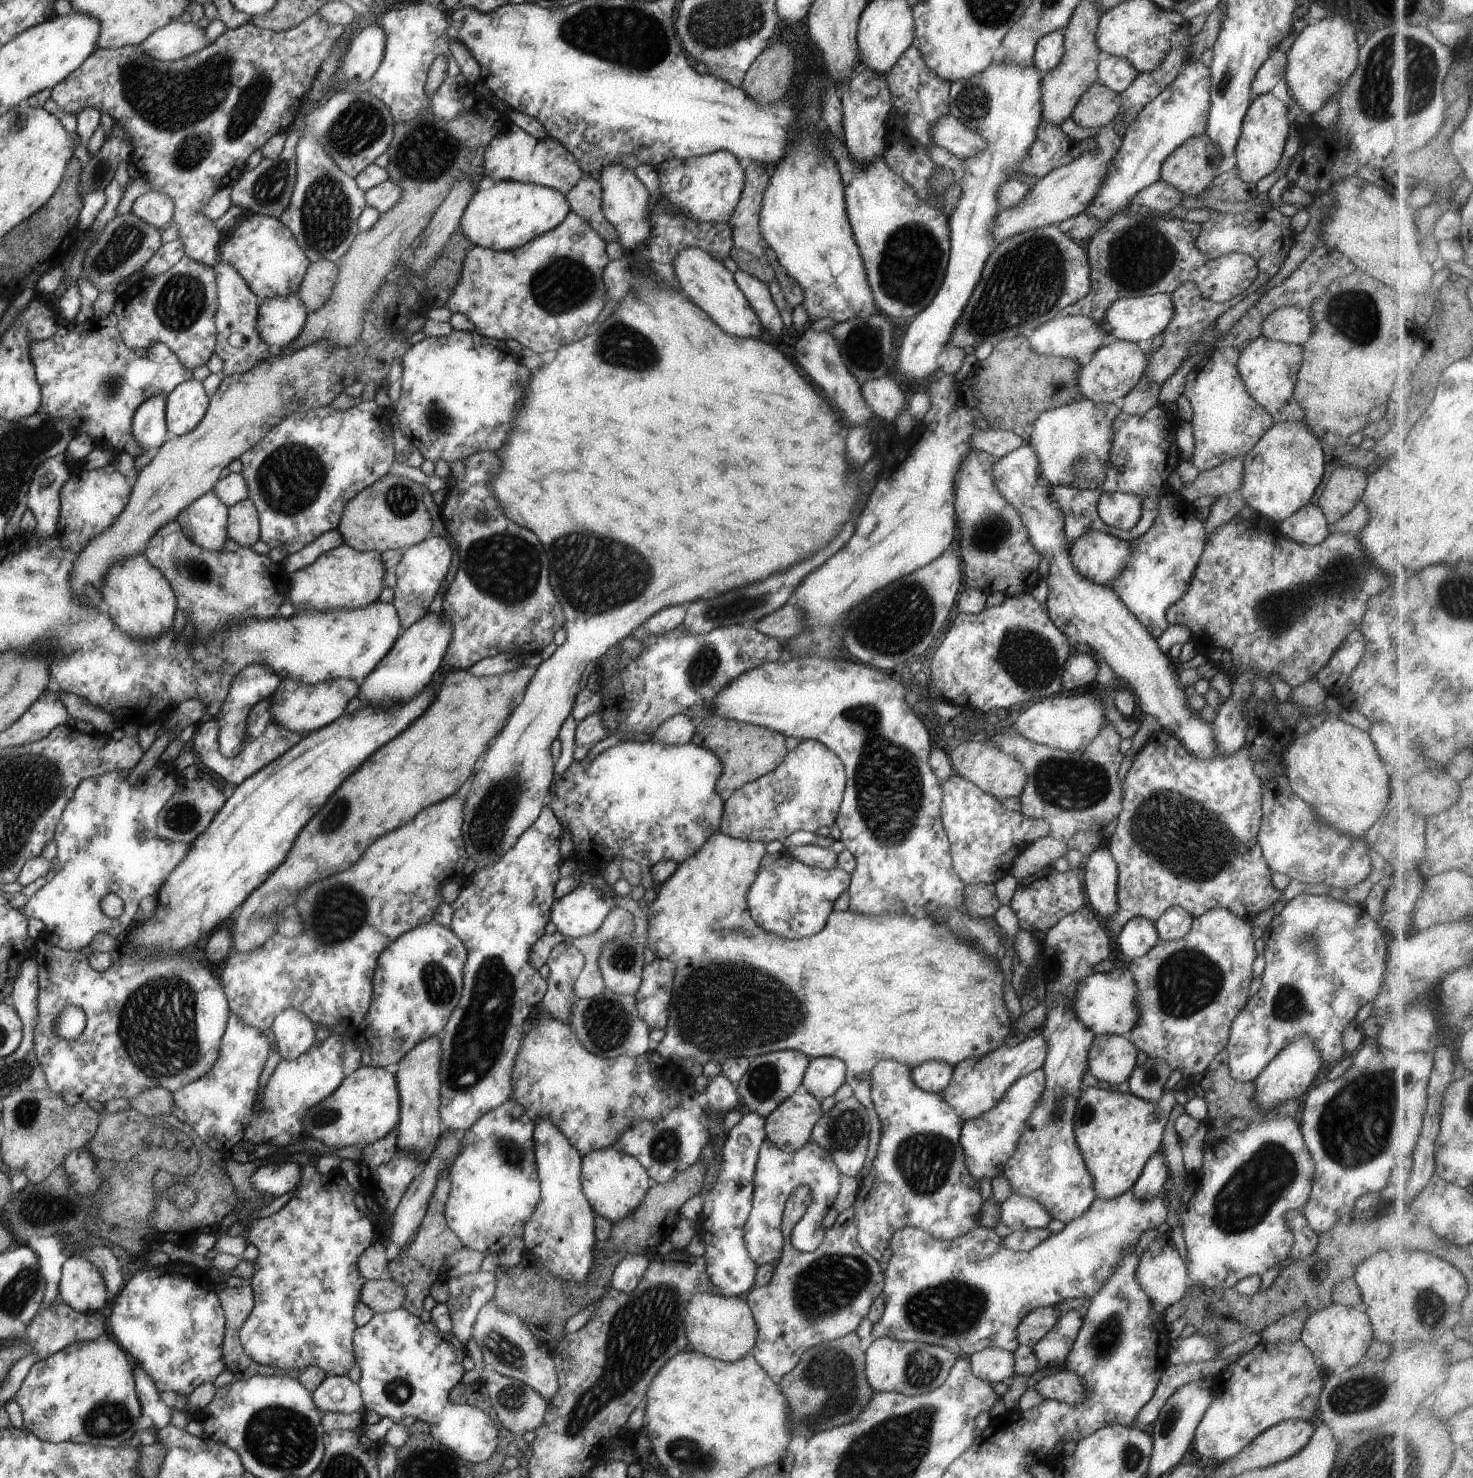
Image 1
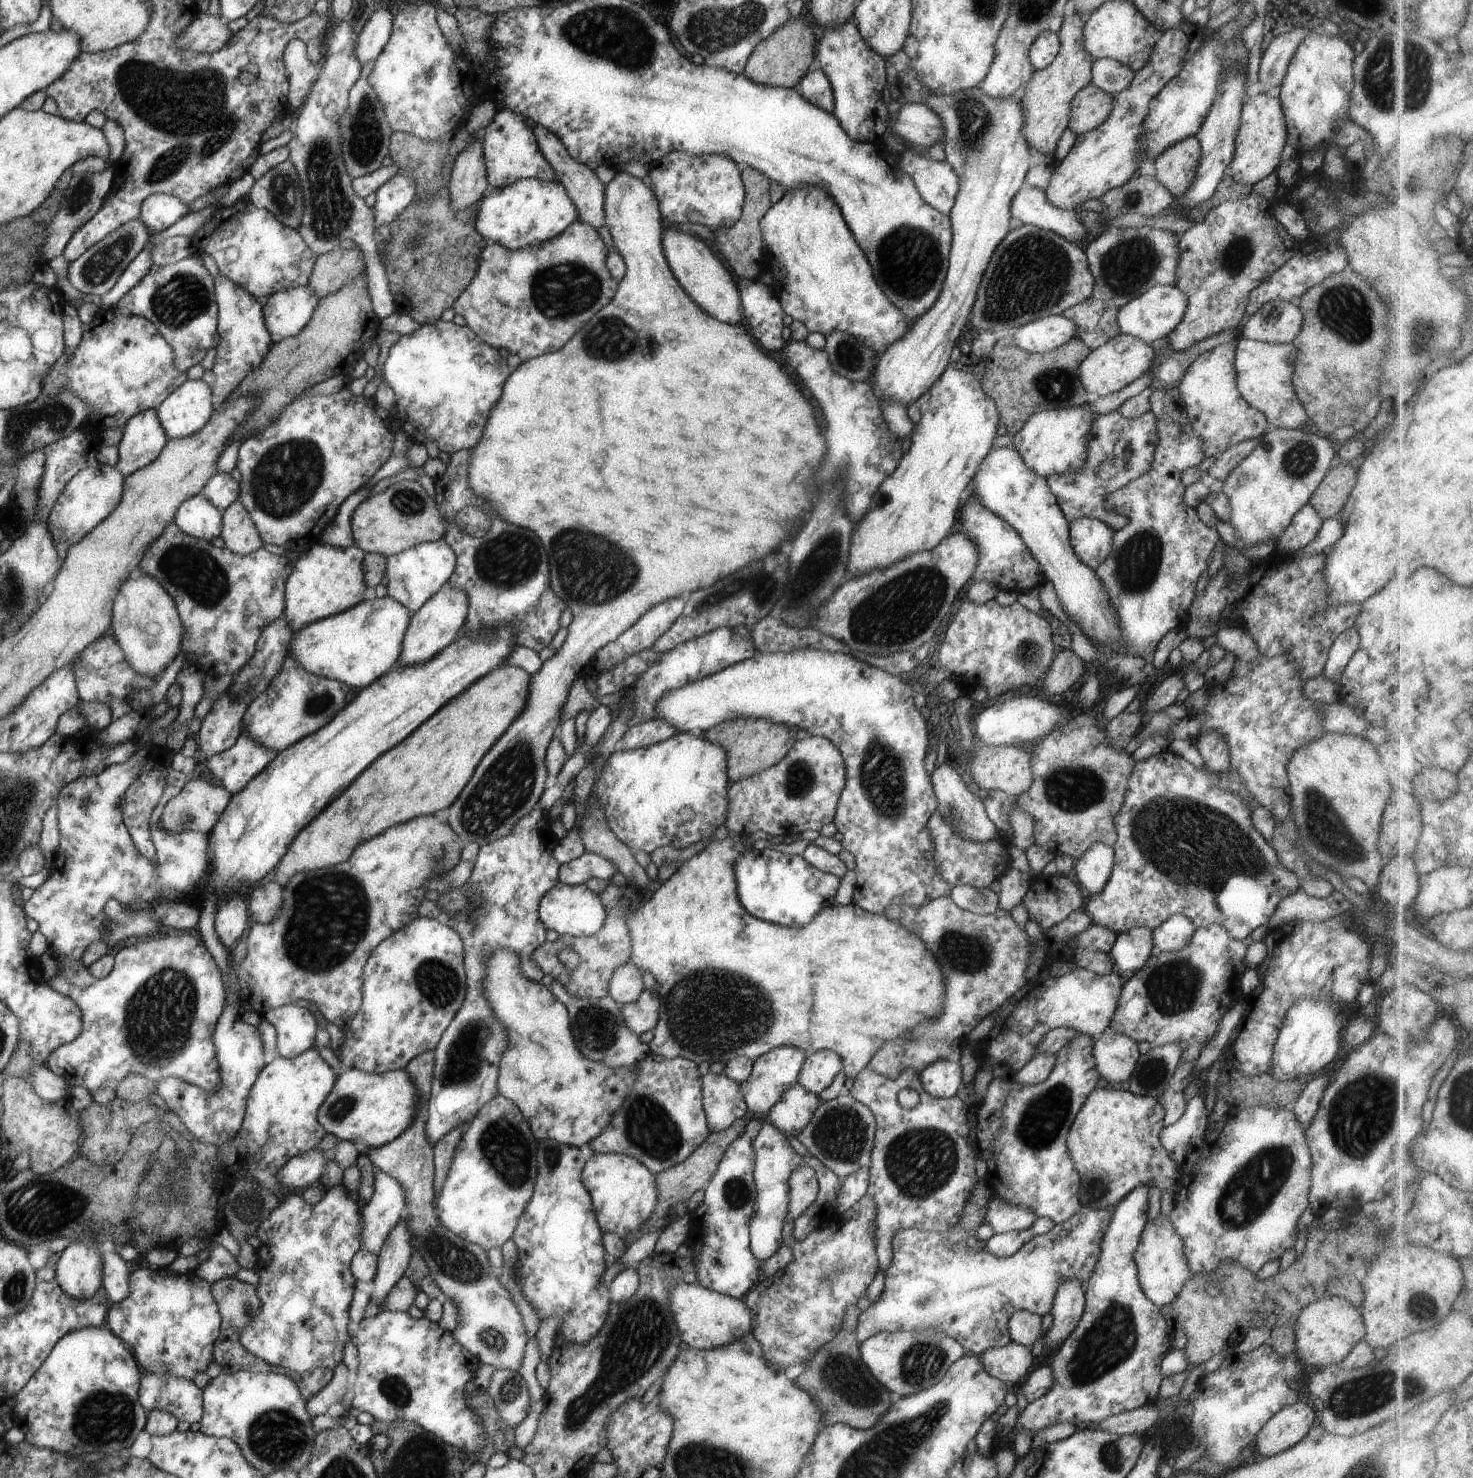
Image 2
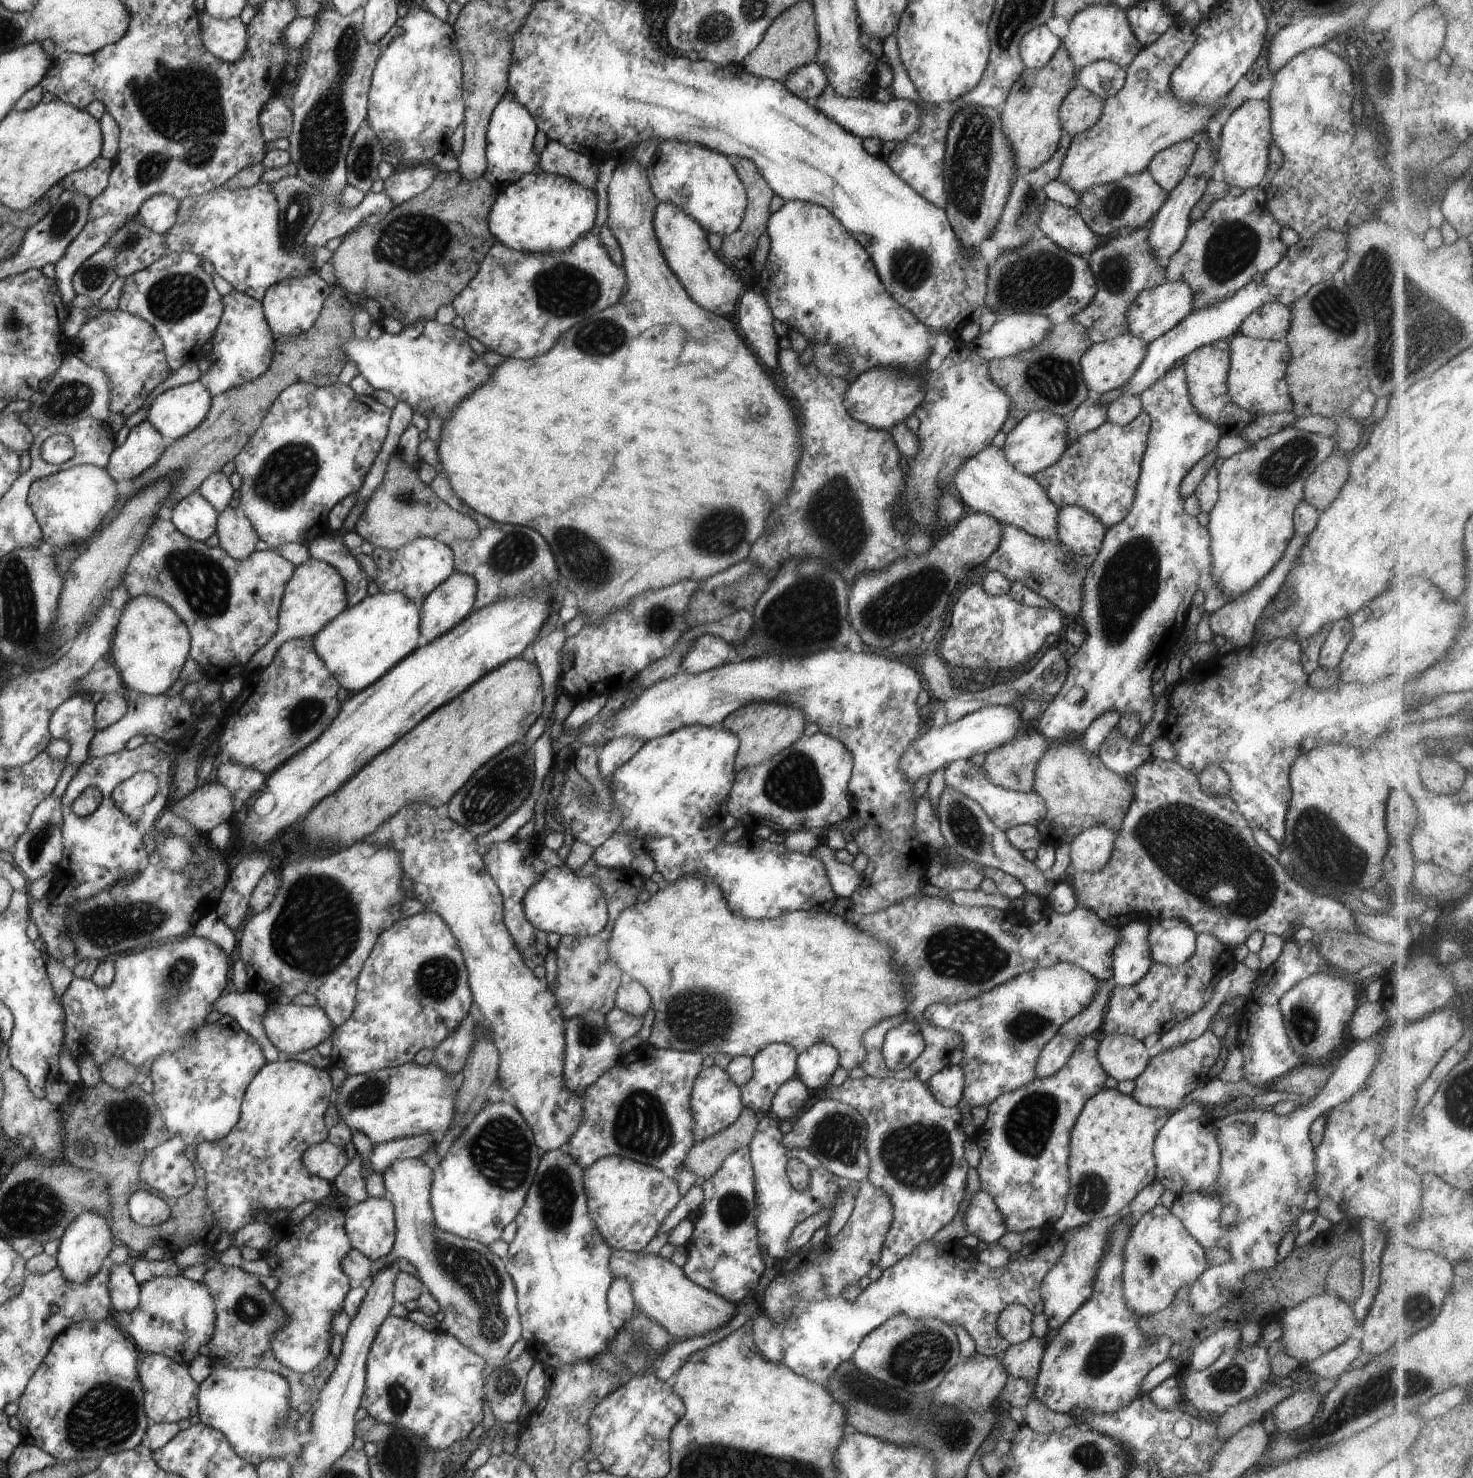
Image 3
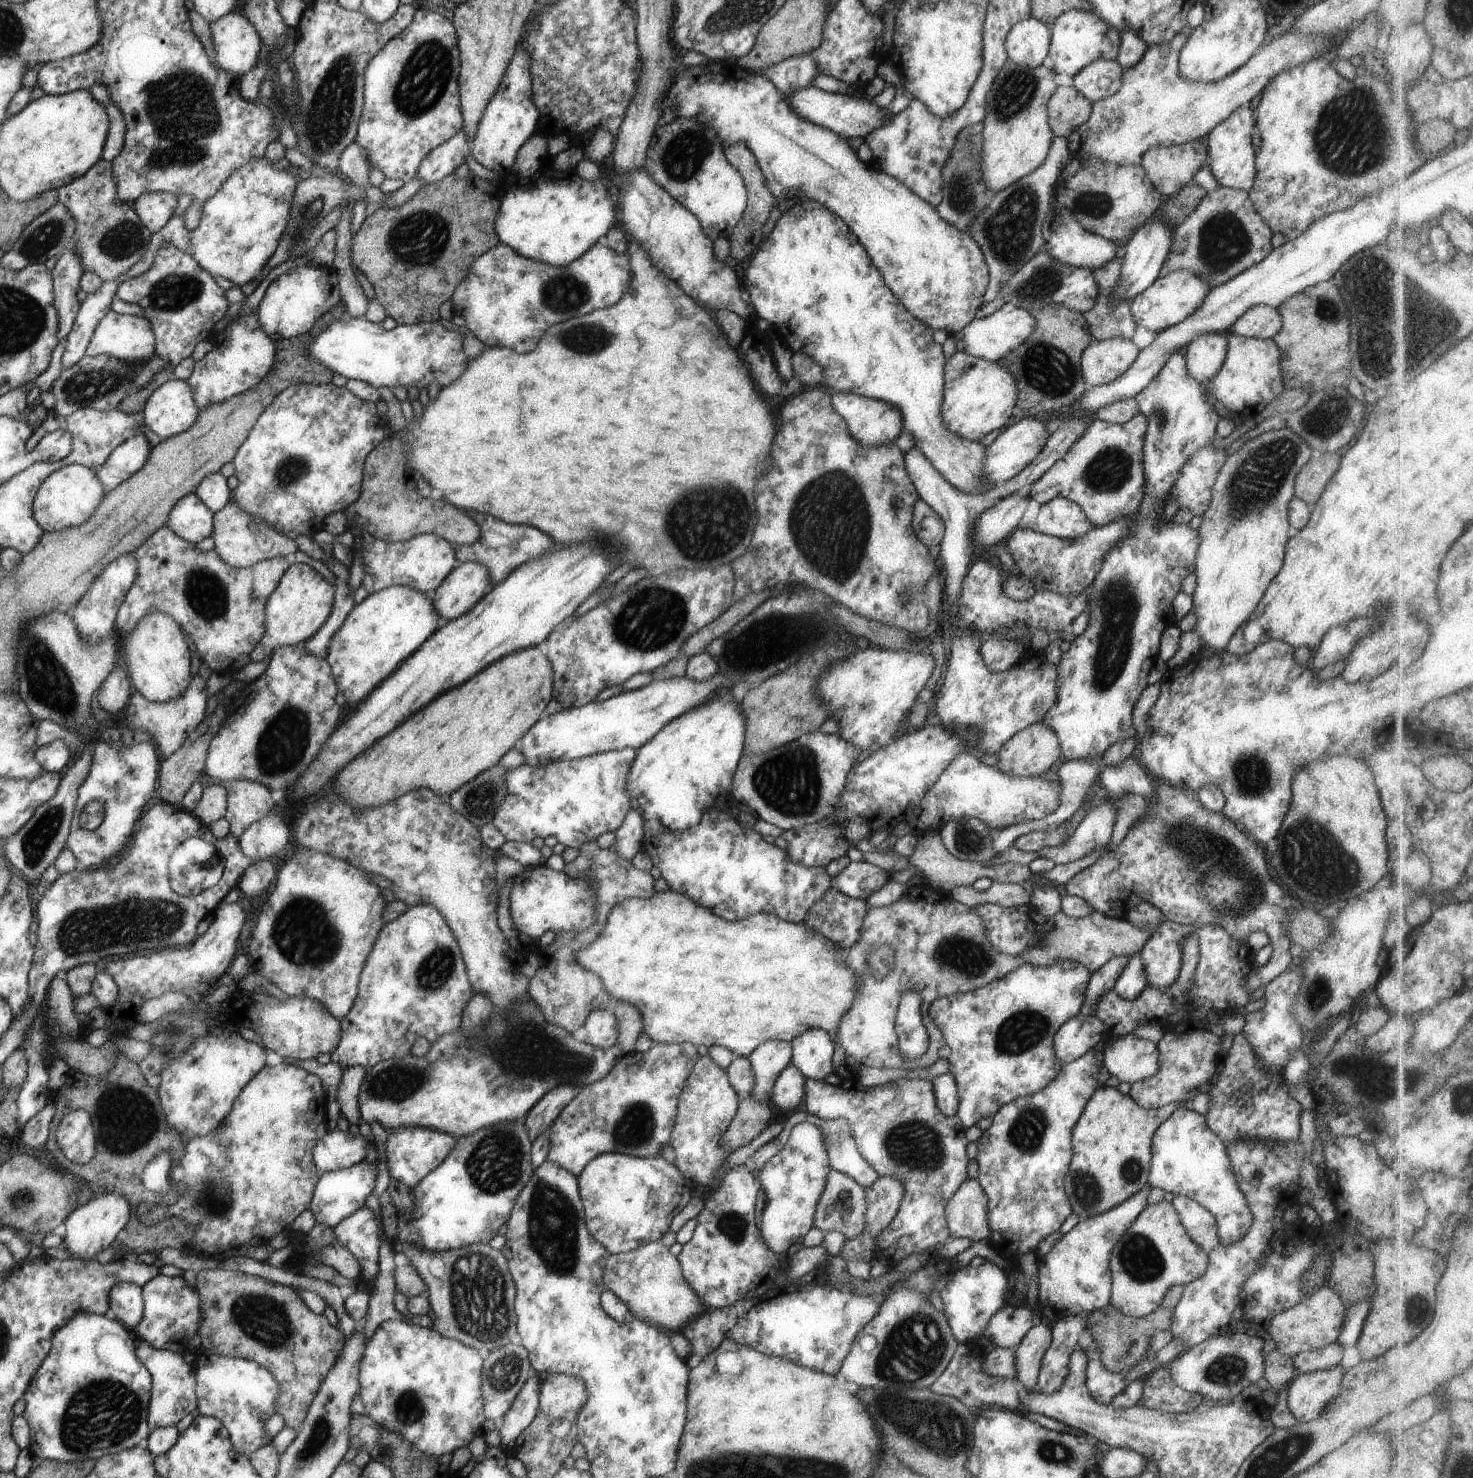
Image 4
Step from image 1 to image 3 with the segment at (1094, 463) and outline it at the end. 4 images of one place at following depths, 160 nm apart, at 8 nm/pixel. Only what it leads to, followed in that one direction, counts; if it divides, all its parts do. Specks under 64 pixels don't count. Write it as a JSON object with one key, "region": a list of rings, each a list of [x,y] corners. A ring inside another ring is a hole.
{"region":[[[1032,411],[1007,434],[1004,449],[1008,462],[1022,474],[1033,477],[1058,462],[1069,445],[1067,420],[1050,411]]]}

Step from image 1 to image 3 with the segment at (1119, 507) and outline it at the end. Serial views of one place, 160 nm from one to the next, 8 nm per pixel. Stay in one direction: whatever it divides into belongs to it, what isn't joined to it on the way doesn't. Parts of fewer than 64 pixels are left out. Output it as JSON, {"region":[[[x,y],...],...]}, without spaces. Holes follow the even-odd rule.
{"region":[[[1174,366],[1169,369],[1162,378],[1159,378],[1152,386],[1149,386],[1144,392],[1139,394],[1141,405],[1151,418],[1151,427],[1147,440],[1147,447],[1143,454],[1141,462],[1141,471],[1135,488],[1135,497],[1129,513],[1117,525],[1107,528],[1105,537],[1102,541],[1102,546],[1098,551],[1096,560],[1087,568],[1087,575],[1083,582],[1083,603],[1082,610],[1079,612],[1077,619],[1084,628],[1086,628],[1086,638],[1078,649],[1072,648],[1067,654],[1068,672],[1065,678],[1064,686],[1061,691],[1052,699],[1042,711],[1040,720],[1036,720],[1036,728],[1038,732],[1043,734],[1050,742],[1067,741],[1068,739],[1081,738],[1086,732],[1085,730],[1096,720],[1098,716],[1102,716],[1105,712],[1112,710],[1120,712],[1121,716],[1130,713],[1138,713],[1141,718],[1142,726],[1147,725],[1152,716],[1154,716],[1154,696],[1152,695],[1152,673],[1159,666],[1161,661],[1168,658],[1170,650],[1174,648],[1178,638],[1184,633],[1186,626],[1186,618],[1191,608],[1192,596],[1200,590],[1205,594],[1205,600],[1210,611],[1221,609],[1225,604],[1228,604],[1229,596],[1226,593],[1221,593],[1217,587],[1217,582],[1213,581],[1211,569],[1211,534],[1207,526],[1200,524],[1197,517],[1188,514],[1183,507],[1185,498],[1181,495],[1180,485],[1186,473],[1208,453],[1211,453],[1217,447],[1218,441],[1224,432],[1220,430],[1214,423],[1208,422],[1203,416],[1200,416],[1191,403],[1191,398],[1187,389],[1185,370],[1182,366]]]}

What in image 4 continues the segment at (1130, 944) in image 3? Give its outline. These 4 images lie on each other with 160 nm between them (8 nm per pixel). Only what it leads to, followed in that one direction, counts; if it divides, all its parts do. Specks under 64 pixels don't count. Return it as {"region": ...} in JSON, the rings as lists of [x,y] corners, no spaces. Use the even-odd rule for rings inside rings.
{"region":[[[1132,955],[1128,957],[1124,970],[1119,974],[1114,990],[1124,999],[1132,1000],[1147,987],[1147,974],[1142,957]]]}

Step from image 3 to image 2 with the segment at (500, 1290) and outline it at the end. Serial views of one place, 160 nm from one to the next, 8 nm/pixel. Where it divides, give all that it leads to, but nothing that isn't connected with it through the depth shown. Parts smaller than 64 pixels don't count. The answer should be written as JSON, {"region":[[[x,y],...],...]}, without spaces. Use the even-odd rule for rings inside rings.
{"region":[[[427,1051],[420,1054],[403,1070],[418,1086],[424,1108],[419,1110],[419,1116],[395,1141],[381,1148],[361,1147],[360,1153],[362,1156],[368,1156],[377,1169],[403,1183],[407,1200],[404,1217],[411,1229],[413,1250],[418,1250],[421,1258],[426,1262],[432,1279],[443,1293],[443,1298],[451,1299],[459,1309],[459,1326],[452,1333],[455,1340],[466,1347],[481,1364],[519,1373],[528,1336],[518,1306],[510,1302],[510,1294],[500,1284],[498,1271],[491,1266],[483,1248],[475,1243],[468,1243],[448,1231],[442,1225],[434,1205],[436,1198],[434,1146],[427,1134],[426,1103],[434,1081],[435,1052]]]}

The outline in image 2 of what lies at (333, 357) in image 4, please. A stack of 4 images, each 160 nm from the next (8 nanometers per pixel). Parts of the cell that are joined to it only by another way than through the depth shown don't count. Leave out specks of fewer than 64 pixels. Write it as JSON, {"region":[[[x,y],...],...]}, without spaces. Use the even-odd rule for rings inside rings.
{"region":[[[441,318],[433,324],[422,325],[413,334],[401,336],[384,362],[382,379],[395,393],[400,429],[408,436],[407,440],[422,445],[431,438],[441,452],[452,455],[459,451],[470,451],[483,441],[483,429],[488,416],[503,397],[503,387],[514,372],[515,369],[508,366],[498,349],[483,342],[466,326],[460,327]]]}

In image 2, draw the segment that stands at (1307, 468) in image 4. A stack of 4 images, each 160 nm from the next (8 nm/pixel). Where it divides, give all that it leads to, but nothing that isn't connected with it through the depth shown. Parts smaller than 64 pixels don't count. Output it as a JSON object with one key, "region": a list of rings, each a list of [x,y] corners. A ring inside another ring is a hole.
{"region":[[[1336,460],[1309,504],[1323,520],[1340,517],[1356,482],[1357,469]]]}

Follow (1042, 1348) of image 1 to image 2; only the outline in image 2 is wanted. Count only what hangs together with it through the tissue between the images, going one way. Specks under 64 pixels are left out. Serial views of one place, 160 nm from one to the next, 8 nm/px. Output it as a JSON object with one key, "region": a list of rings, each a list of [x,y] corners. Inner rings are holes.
{"region":[[[1069,1279],[1065,1281],[1055,1295],[1052,1313],[1052,1325],[1043,1334],[1043,1346],[1050,1348],[1052,1353],[1059,1349],[1060,1342],[1065,1342],[1072,1334],[1085,1310],[1084,1284]]]}

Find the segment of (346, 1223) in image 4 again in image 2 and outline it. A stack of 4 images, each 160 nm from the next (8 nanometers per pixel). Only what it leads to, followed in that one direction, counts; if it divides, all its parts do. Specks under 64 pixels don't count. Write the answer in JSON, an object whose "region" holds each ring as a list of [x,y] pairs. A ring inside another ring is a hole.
{"region":[[[374,1168],[376,1182],[372,1199],[363,1213],[363,1250],[379,1255],[391,1231],[404,1218],[407,1209],[403,1183],[382,1170]]]}

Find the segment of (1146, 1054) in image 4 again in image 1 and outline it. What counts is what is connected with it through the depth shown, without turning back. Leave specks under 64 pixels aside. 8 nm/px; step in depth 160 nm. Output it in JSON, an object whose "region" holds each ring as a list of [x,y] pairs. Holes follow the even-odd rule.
{"region":[[[1095,1036],[1088,1052],[1088,1073],[1117,1088],[1136,1068],[1138,1051],[1127,1036]]]}

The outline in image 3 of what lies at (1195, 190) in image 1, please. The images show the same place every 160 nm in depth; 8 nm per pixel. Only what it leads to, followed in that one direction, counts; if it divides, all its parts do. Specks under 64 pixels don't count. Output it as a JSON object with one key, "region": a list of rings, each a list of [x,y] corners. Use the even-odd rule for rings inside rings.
{"region":[[[1195,139],[1176,143],[1158,152],[1147,169],[1152,178],[1167,193],[1171,193],[1185,177],[1196,149]]]}

